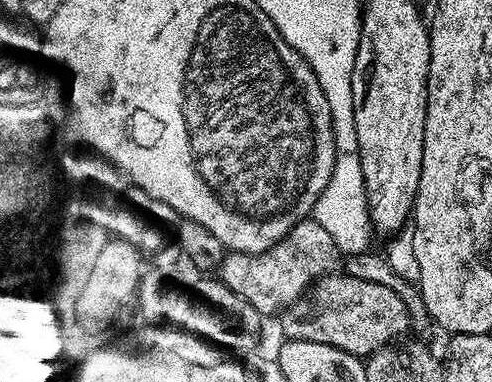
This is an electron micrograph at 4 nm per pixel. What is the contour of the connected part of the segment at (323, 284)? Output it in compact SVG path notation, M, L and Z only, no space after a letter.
M343 274L324 275L314 284L313 292L319 303L310 303L310 298L304 297L282 312L284 336L287 339L333 345L345 353L360 357L372 355L374 351L402 340L406 336L403 334L411 327L406 301L383 283Z

